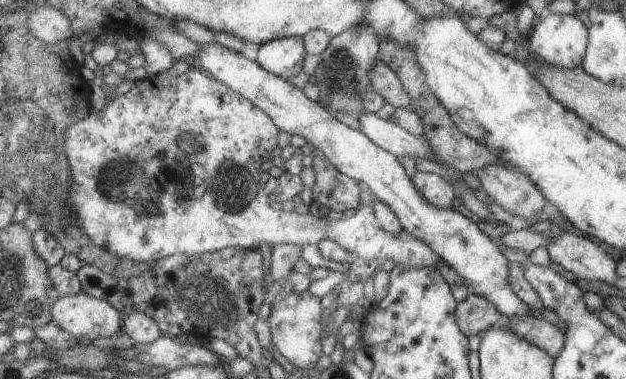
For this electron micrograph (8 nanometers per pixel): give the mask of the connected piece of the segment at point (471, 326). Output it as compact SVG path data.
M470 292L465 300L456 304L454 318L457 328L465 337L469 337L479 336L489 326L498 324L502 315L485 298Z

